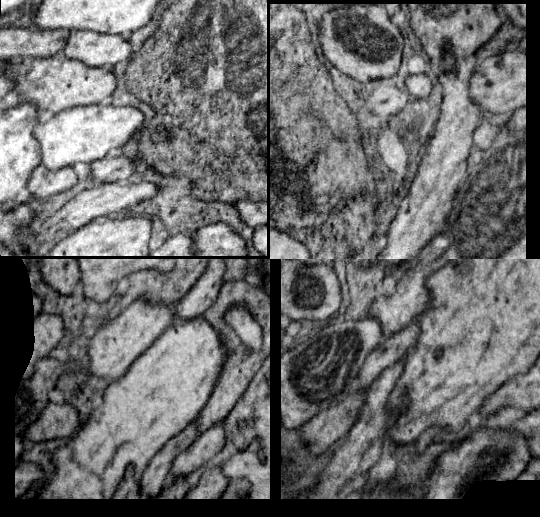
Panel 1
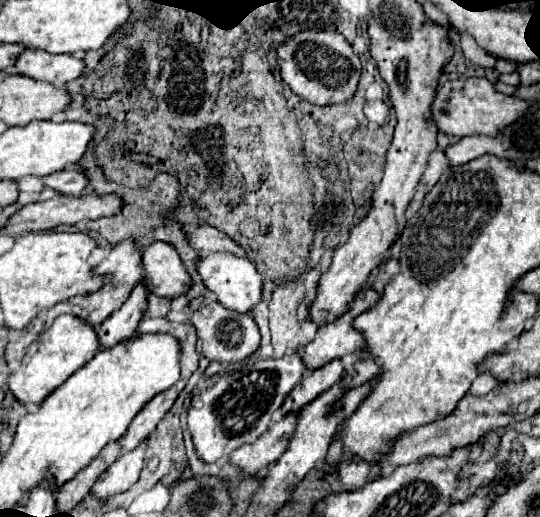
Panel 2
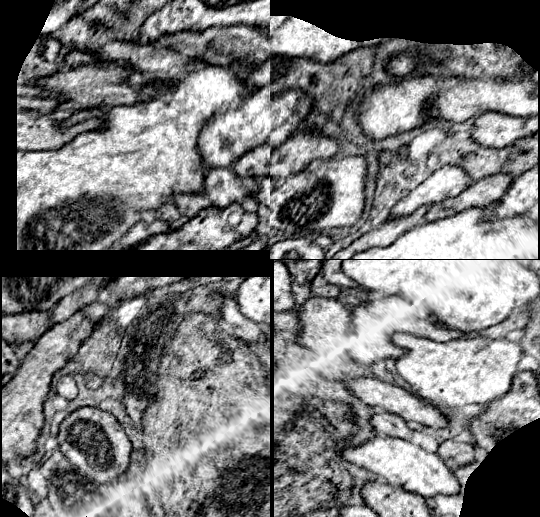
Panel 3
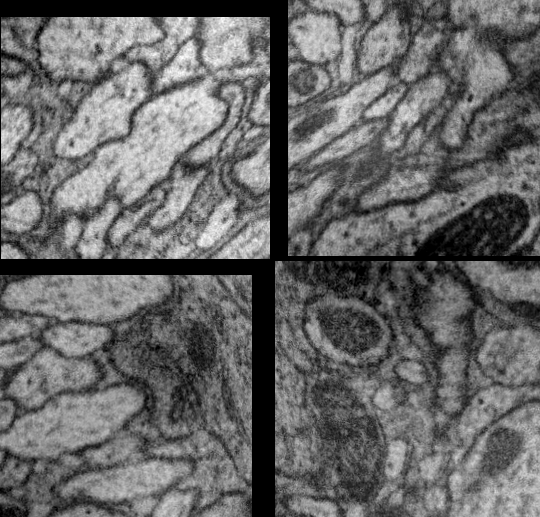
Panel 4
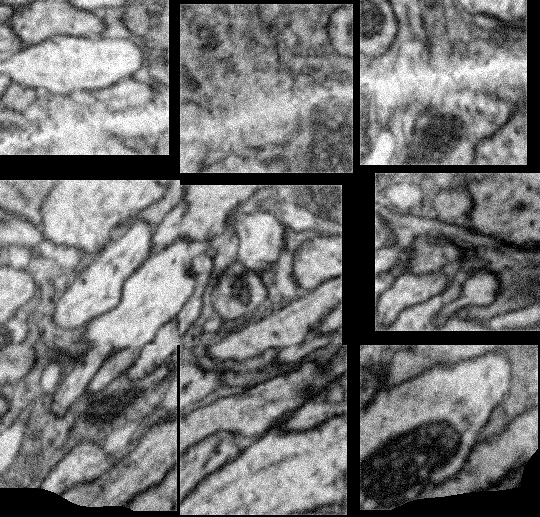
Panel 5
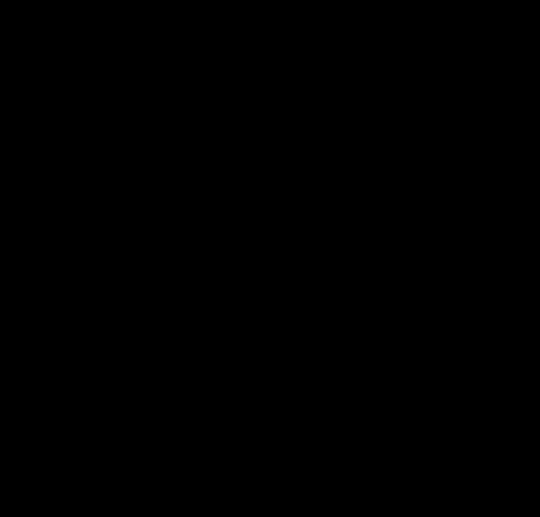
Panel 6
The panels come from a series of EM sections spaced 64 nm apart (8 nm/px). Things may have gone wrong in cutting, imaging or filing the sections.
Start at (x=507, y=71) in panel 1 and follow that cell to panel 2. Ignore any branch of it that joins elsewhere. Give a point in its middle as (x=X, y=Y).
(x=465, y=107)

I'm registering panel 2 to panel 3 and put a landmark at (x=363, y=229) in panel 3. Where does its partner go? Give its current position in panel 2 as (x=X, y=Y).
(x=183, y=397)

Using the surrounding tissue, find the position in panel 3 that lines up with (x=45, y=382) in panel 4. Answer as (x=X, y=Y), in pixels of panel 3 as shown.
(x=396, y=504)

